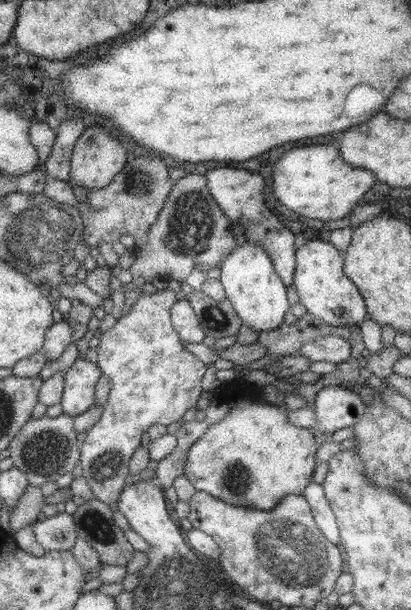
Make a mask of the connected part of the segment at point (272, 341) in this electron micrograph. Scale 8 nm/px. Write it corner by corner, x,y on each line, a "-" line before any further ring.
307,313
292,324
283,323
275,330
263,331
257,341
267,347
268,354
279,358
299,354
306,342
311,342
320,336
336,334
351,341
360,325
333,326

